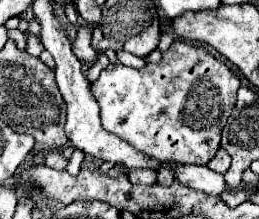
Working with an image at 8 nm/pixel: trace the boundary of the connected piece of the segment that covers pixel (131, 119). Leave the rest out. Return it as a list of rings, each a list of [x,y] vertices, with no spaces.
[[[174,40],[158,64],[146,64],[142,70],[128,68],[124,64],[110,64],[92,84],[92,94],[100,104],[102,126],[108,132],[114,132],[128,144],[162,162],[208,164],[220,148],[220,132],[226,124],[228,112],[236,106],[238,88],[240,78],[230,72],[224,62],[216,60],[204,46]]]

